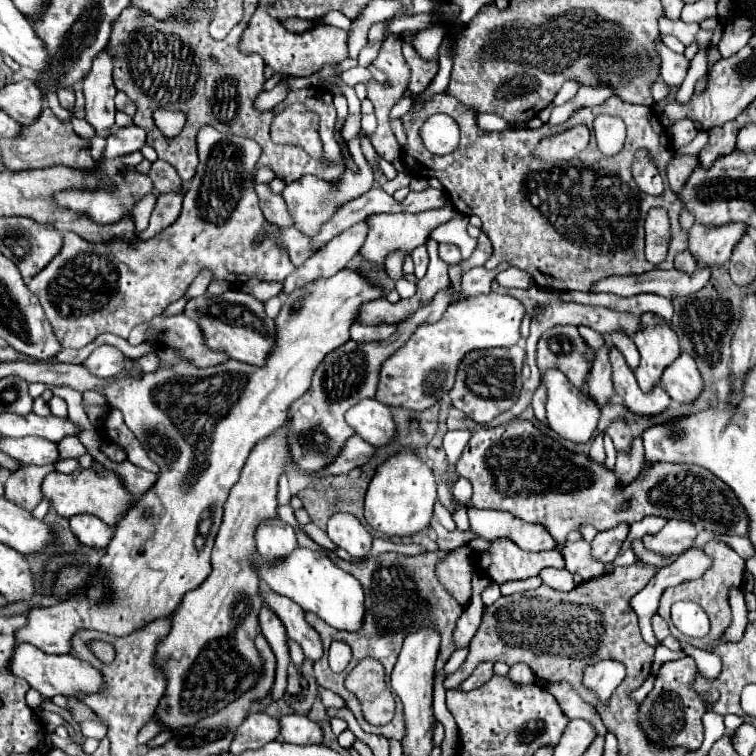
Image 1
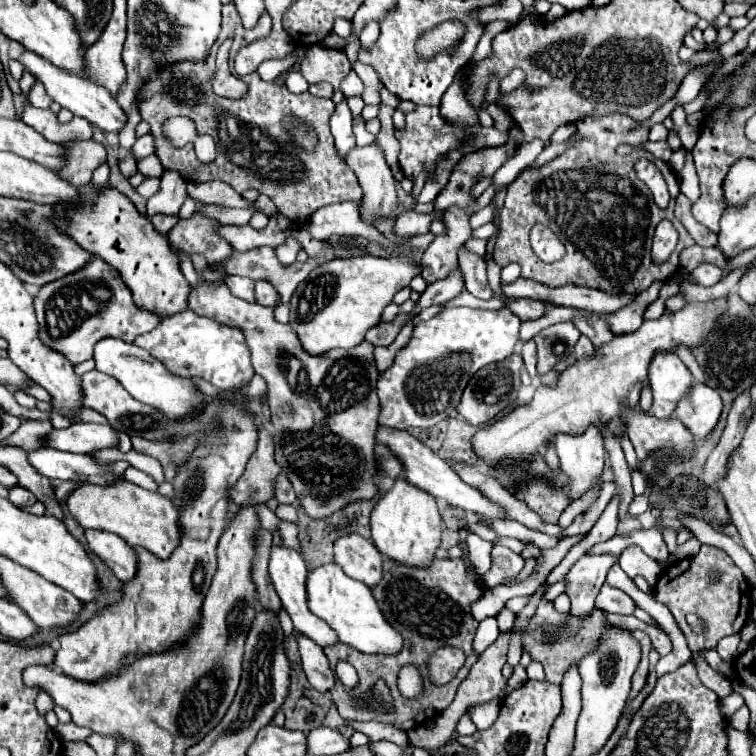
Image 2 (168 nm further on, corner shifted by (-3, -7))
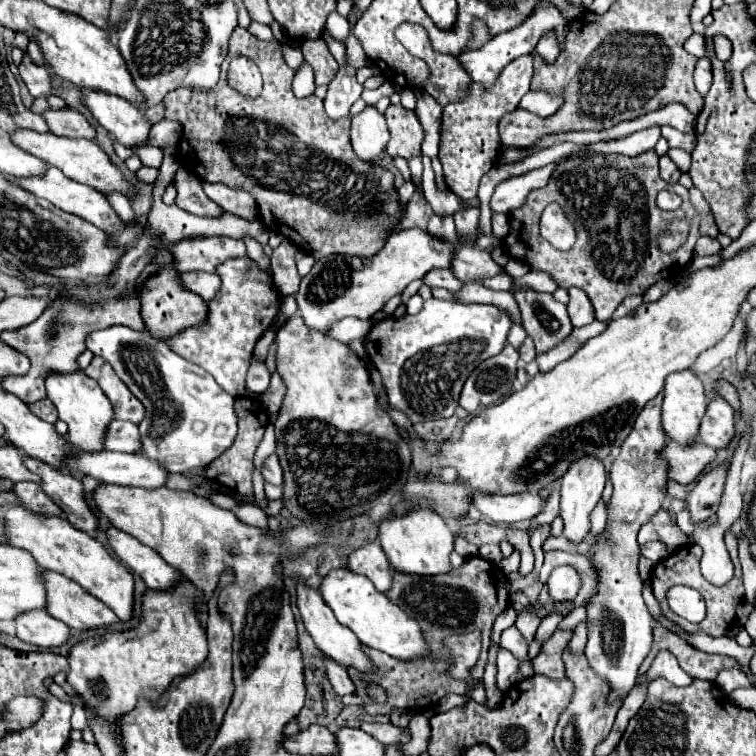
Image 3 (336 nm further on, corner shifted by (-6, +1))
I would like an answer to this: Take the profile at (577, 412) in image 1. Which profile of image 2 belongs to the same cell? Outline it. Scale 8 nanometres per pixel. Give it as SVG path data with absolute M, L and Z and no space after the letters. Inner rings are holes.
M588 426L588 430L580 436L558 434L556 452L560 458L560 470L568 478L566 496L570 502L582 498L588 490L602 484L604 442L600 440L596 426Z

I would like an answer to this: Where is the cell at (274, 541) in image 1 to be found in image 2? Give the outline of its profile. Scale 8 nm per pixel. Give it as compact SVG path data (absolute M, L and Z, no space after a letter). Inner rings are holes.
M272 546L272 554L270 554L270 578L274 582L274 588L276 588L278 596L280 596L280 600L282 600L282 606L286 608L286 612L290 614L290 618L294 622L294 628L302 636L308 636L310 640L314 640L322 648L334 646L334 644L338 644L338 634L326 622L322 622L316 614L312 614L310 608L308 608L306 576L308 576L306 564L304 564L302 556L296 550L286 548L286 546Z

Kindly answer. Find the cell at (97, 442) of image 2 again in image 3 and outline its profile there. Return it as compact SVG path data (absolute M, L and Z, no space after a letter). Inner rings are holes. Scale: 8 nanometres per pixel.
M111 420L103 438L103 448L117 452L137 452L141 448L137 426L123 420Z

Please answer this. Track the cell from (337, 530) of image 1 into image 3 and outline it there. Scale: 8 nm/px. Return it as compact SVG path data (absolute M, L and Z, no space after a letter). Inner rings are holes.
M367 542L353 550L347 558L347 568L357 574L365 574L379 592L391 588L391 566L377 542Z

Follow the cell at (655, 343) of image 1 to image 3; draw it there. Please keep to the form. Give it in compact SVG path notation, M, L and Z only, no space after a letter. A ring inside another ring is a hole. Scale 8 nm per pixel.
M691 370L673 372L665 380L663 394L663 430L677 442L691 442L707 408L701 380Z

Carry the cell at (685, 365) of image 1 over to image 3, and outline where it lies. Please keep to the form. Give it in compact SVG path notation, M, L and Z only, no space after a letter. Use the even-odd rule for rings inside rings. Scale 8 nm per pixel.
M721 398L707 402L707 412L699 426L699 438L711 448L725 448L735 432L735 410Z

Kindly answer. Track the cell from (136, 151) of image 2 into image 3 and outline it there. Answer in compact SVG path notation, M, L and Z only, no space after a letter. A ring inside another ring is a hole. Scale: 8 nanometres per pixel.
M161 120L151 126L147 144L157 146L157 148L171 148L171 146L177 146L179 138L181 138L179 124L171 122L171 120Z

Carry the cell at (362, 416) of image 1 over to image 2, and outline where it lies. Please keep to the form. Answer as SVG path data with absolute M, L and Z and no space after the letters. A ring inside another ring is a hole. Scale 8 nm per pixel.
M380 428L378 434L376 434L376 442L380 444L386 444L390 450L394 450L394 454L402 460L404 464L404 470L406 470L406 476L408 476L408 482L414 484L416 488L432 494L436 500L444 500L456 508L462 508L466 512L472 512L472 514L480 514L480 516L486 516L490 520L506 520L506 514L504 514L504 508L490 502L480 490L468 486L466 482L462 482L458 478L458 474L448 466L448 462L444 462L442 458L438 458L430 448L426 448L420 440L416 440L414 436L410 436L408 432L404 430L394 430L394 428Z

